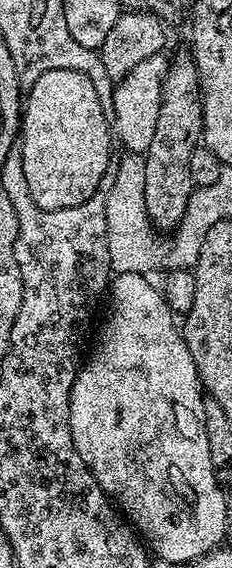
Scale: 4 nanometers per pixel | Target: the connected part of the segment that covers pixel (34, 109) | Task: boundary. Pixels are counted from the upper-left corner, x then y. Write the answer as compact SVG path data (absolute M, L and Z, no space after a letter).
M53 68L52 71L46 71L40 75L40 78L36 79L36 83L27 90L20 119L20 142L18 148L21 151L21 158L24 164L24 179L27 180L28 191L32 194L33 202L36 203L41 210L68 210L72 207L78 207L82 203L87 202L95 193L96 187L100 185L104 171L107 170L107 165L112 159L112 153L110 153L112 127L107 110L105 113L103 105L105 105L103 98L96 94L95 85L90 79L82 72L72 71L66 68Z

